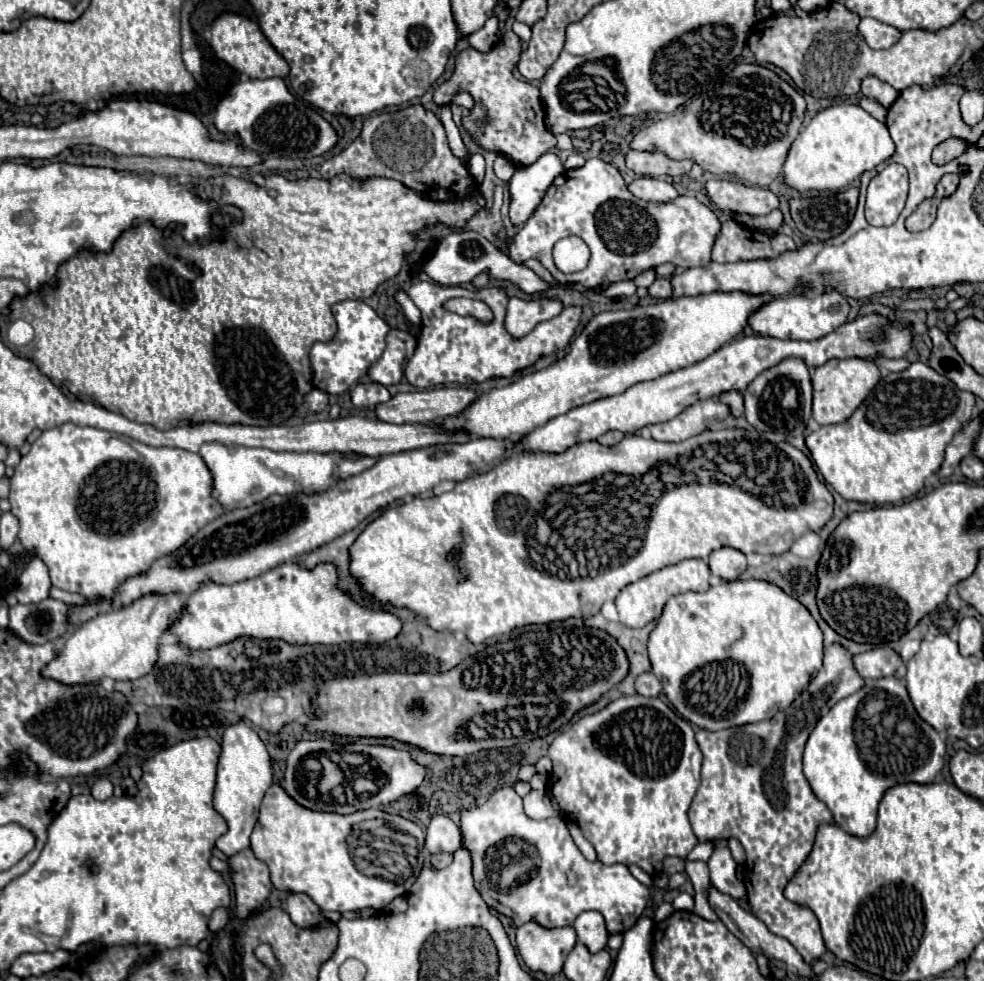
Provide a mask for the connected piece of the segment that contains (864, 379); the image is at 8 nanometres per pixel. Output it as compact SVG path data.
M844 358L844 360L828 360L812 374L814 384L814 408L812 416L818 424L838 424L852 416L852 412L864 402L868 392L878 384L880 370L874 362L864 358Z

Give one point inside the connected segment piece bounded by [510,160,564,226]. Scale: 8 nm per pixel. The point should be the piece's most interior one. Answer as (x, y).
(528, 185)

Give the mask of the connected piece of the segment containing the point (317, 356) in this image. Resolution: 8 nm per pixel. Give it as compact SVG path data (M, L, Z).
M360 300L338 302L332 306L332 314L338 324L334 338L330 342L314 342L310 348L312 386L328 394L342 394L354 386L366 374L368 366L372 366L382 356L390 328L368 304Z

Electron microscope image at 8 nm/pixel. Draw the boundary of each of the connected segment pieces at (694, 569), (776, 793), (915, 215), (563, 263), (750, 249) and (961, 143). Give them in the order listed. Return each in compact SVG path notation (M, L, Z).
M682 560L674 566L666 566L658 572L648 574L646 578L628 584L618 596L616 596L616 608L620 614L620 622L628 628L642 628L650 620L658 620L662 614L662 608L666 600L672 594L684 594L684 592L706 592L708 590L708 580L710 580L710 568L704 560Z
M832 644L824 650L824 668L816 674L816 678L810 682L808 690L802 692L788 708L780 710L772 720L756 722L756 724L744 724L738 728L726 728L720 732L708 732L698 730L696 742L700 746L700 752L704 756L702 772L700 772L700 788L692 800L692 806L688 810L688 818L692 824L692 830L698 838L698 842L710 842L720 838L736 838L746 850L746 882L752 886L748 892L748 902L752 906L752 914L766 924L766 928L786 938L802 956L806 964L812 964L818 960L824 952L824 940L820 934L820 924L816 914L800 906L796 902L790 902L784 898L784 886L794 876L794 872L802 866L802 862L808 858L814 836L820 824L826 824L832 820L832 812L824 802L820 802L806 776L802 774L802 752L804 744L814 730L814 722L824 716L838 700L858 692L864 686L864 678L854 670L852 656L840 646Z
M926 200L924 204L920 204L906 220L906 228L908 230L926 230L936 218L936 204Z
M568 236L554 244L554 264L558 270L580 270L588 260L590 250L578 236Z
M736 220L722 222L712 248L714 262L738 262L756 258L776 258L786 250L794 250L796 244L784 234L764 234L754 228L746 228Z
M948 138L944 142L940 142L934 152L932 152L932 162L934 164L946 164L954 158L958 158L960 154L964 154L968 148L968 142L966 140L960 140L960 138Z

